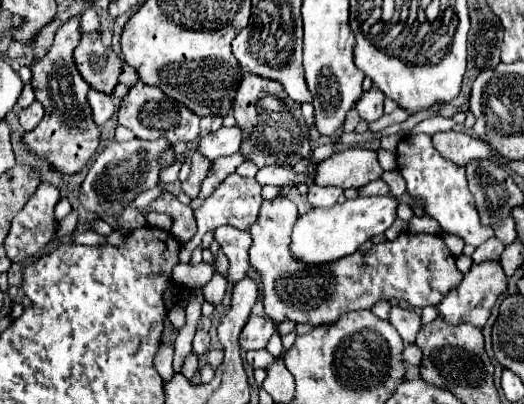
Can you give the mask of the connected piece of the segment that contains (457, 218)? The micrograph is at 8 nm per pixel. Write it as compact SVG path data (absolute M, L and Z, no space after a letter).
M416 134L408 136L398 144L398 172L406 180L408 194L420 196L426 200L426 214L432 216L444 232L450 232L454 236L460 236L464 244L472 244L474 248L484 244L488 238L494 236L494 230L484 226L480 222L472 192L466 184L464 166L458 166L450 160L446 160L432 144L432 138L428 134Z

